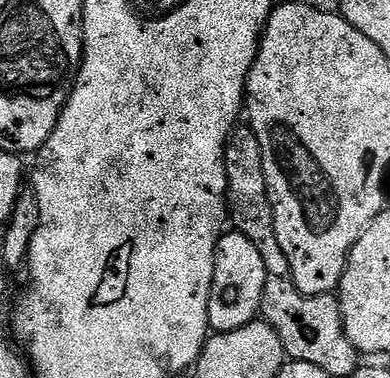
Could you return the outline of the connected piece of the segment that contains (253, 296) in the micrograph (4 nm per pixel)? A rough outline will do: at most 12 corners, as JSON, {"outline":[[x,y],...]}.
{"outline":[[244,232],[215,252],[212,333],[260,315],[265,258]]}

